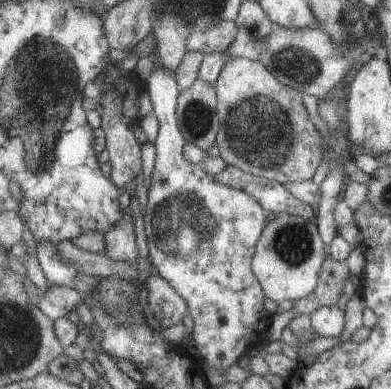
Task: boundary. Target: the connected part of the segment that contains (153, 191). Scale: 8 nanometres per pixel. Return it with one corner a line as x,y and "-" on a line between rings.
154,68
145,79
146,92
158,121
158,132
153,142
155,163
147,188
147,204
144,209
143,227
148,247
147,258
172,290
185,301
190,313
194,348
207,366
220,370
237,362
253,347
262,347
268,330
270,314
264,309
264,293
251,269
254,247
266,224
266,216
254,198
218,184
211,174
206,174
199,164
186,162
182,154
185,140
176,124
176,98
179,88
170,70

